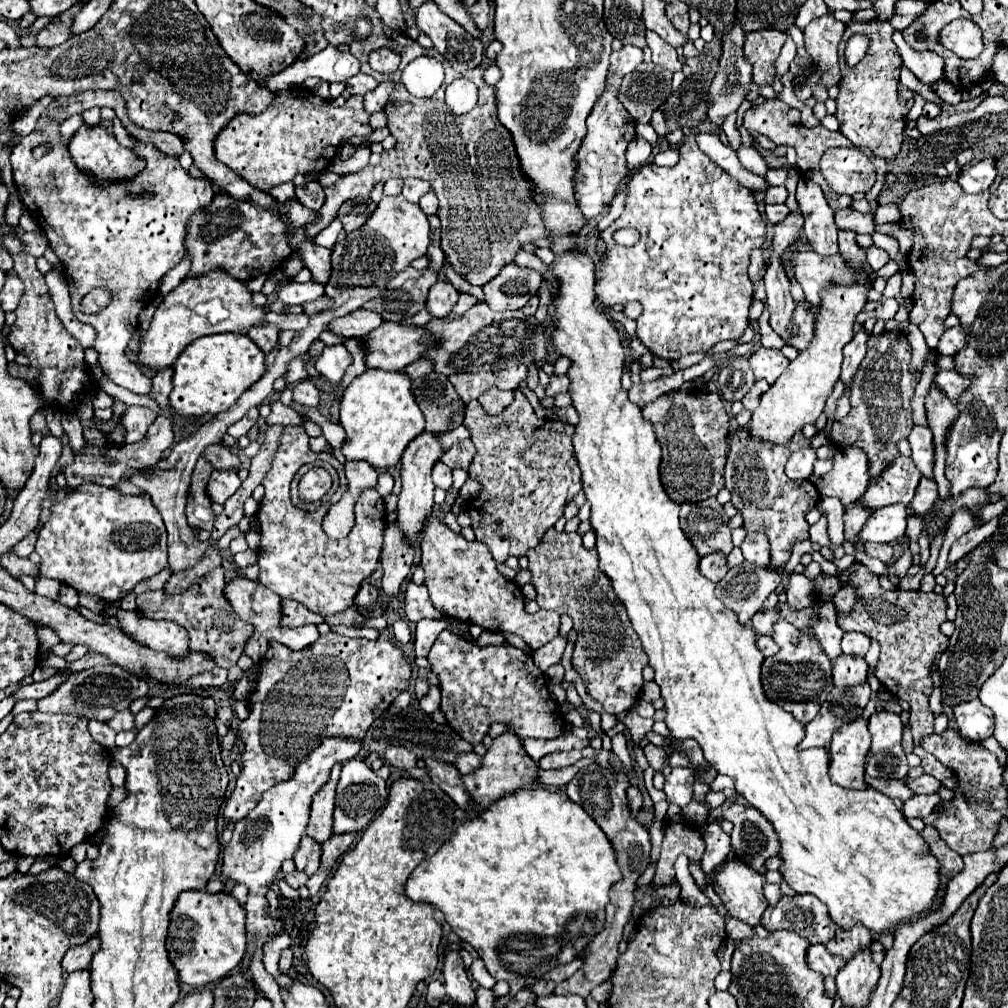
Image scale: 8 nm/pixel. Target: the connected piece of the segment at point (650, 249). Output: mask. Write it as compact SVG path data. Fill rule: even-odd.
M694 138L682 140L676 166L660 168L650 162L630 172L626 186L630 194L622 216L600 234L608 250L606 262L596 266L596 296L610 306L640 302L644 310L636 318L636 334L658 358L678 360L692 352L708 352L720 340L738 340L748 326L748 308L754 294L748 278L750 254L766 242L766 222L754 194L720 170L696 146ZM620 228L636 228L640 232L640 242L632 248L616 244L614 232Z

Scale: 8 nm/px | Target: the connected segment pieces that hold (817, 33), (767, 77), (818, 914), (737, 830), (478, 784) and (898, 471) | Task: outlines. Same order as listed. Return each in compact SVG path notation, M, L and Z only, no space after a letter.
M832 12L812 20L804 28L804 46L820 72L820 84L824 88L836 86L842 78L836 52L838 52L838 44L844 30L846 30L846 24L838 22L832 16Z
M756 30L746 36L744 54L754 66L752 80L760 86L770 86L776 78L774 62L780 56L780 50L784 46L786 34L778 30Z
M812 894L782 896L776 906L770 906L762 916L762 926L770 932L792 930L810 940L810 944L828 944L836 934L828 908Z
M734 804L722 816L734 824L734 856L760 874L766 874L766 860L780 852L780 840L776 838L772 824L760 814L760 810L748 804Z
M508 730L504 732L502 736L498 736L492 744L492 748L486 752L486 756L482 758L482 766L480 770L468 774L468 776L462 776L468 792L472 794L474 802L476 802L476 814L484 812L488 806L492 806L492 802L500 800L502 796L510 794L510 792L516 792L520 788L540 788L540 780L538 780L538 772L540 772L540 766L538 762L534 762L522 748L520 744L520 738L514 734L514 730Z
M898 456L894 464L888 466L888 470L884 470L878 480L868 484L868 490L864 492L860 502L872 510L896 502L908 504L916 494L920 478L922 474L916 470L912 458Z

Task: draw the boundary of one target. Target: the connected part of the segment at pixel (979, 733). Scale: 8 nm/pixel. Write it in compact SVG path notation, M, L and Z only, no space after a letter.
M980 700L954 706L954 718L960 734L970 742L984 742L992 736L992 710Z

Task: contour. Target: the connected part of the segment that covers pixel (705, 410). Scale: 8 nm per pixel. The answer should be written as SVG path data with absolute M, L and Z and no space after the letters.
M668 392L644 406L642 416L652 422L656 440L662 446L660 480L672 502L702 502L724 488L730 424L718 392Z

